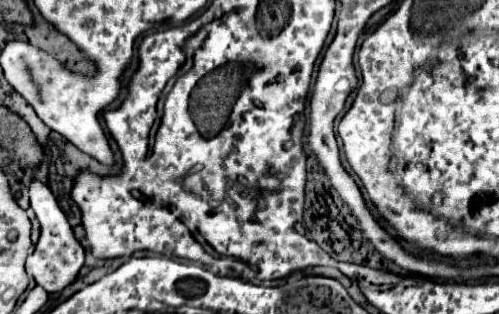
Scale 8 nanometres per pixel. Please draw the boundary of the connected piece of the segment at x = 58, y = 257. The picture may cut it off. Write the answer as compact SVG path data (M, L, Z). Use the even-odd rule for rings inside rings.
M38 180L32 182L30 204L32 204L32 210L34 210L36 218L42 224L42 232L40 232L40 240L34 246L34 252L32 252L32 255L28 255L26 259L26 272L30 280L34 279L36 284L42 286L46 292L64 290L66 286L70 286L78 278L78 272L80 272L80 268L84 266L84 260L86 260L86 252L82 248L82 244L76 240L66 214L58 206L58 200L50 192L48 186L44 186Z

